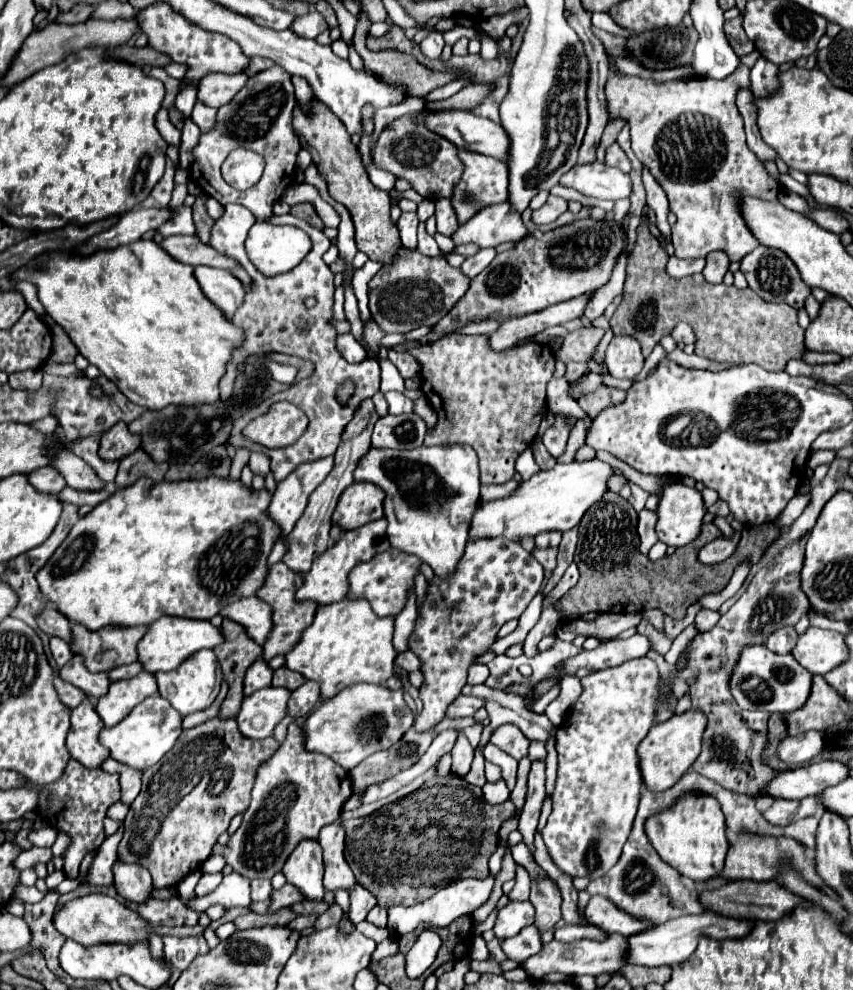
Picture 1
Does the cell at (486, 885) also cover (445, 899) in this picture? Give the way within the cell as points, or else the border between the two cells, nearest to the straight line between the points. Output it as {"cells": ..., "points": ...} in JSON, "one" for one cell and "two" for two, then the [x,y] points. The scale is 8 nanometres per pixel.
{"cells":"one","points":[[466,895]]}

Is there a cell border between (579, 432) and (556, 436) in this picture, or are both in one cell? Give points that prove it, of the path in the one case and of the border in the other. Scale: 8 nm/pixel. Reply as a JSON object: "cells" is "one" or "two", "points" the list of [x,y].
{"cells":"two","points":[[556,458],[559,458],[561,455],[564,454],[569,439],[569,435],[574,427],[574,424]]}

